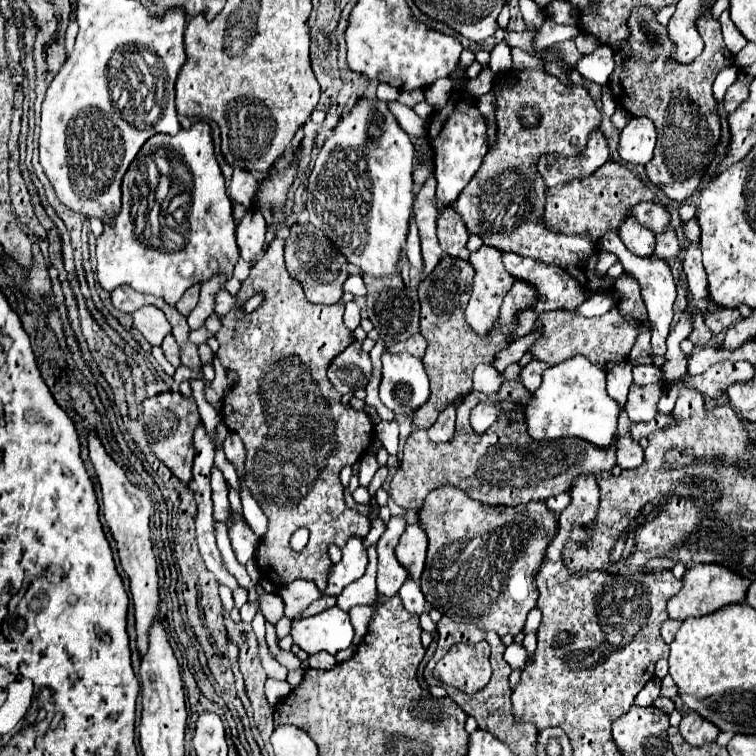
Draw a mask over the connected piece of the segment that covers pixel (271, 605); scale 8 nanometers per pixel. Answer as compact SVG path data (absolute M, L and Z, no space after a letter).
M258 598L258 606L260 606L264 620L270 624L276 624L284 614L282 598Z

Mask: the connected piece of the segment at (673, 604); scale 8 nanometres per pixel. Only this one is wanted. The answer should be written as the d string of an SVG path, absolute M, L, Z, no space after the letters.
M696 564L694 568L686 570L682 590L674 598L668 600L668 614L674 620L686 620L690 616L706 616L710 612L720 610L722 606L744 602L748 586L750 586L750 580L726 570L724 566L718 566L718 564Z

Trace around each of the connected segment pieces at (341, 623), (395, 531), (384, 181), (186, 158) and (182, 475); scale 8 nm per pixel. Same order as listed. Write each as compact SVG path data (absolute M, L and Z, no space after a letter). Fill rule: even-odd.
M334 606L310 618L294 618L290 636L292 644L300 646L308 656L318 652L336 654L352 644L354 628L348 612Z
M392 516L388 522L386 532L382 534L382 538L376 544L378 550L378 576L376 576L376 584L378 584L378 592L382 594L382 598L392 598L394 594L398 594L400 586L406 582L408 572L400 566L400 562L394 556L394 548L398 544L398 538L402 536L406 528L404 518Z
M360 98L344 112L338 126L334 128L334 134L324 142L308 176L306 210L310 214L310 224L326 232L348 262L374 276L392 274L398 264L400 250L406 244L408 218L414 202L412 160L414 144L410 136L400 128L394 114L388 110L388 102L382 102L378 98Z
M196 122L188 130L180 130L176 136L156 134L152 136L138 158L130 164L126 178L122 180L122 210L116 216L114 226L104 226L102 236L96 244L96 282L112 292L114 288L126 284L142 294L152 294L166 300L170 306L182 298L182 294L194 286L204 284L212 276L226 274L232 278L234 264L238 262L238 246L236 246L236 224L232 218L232 202L226 194L224 176L214 156L214 144L210 136L210 126L206 122ZM160 148L170 148L182 156L184 168L176 170L174 176L184 174L190 180L184 180L184 186L190 188L190 204L186 206L184 220L170 220L170 236L168 250L148 246L138 240L136 220L142 210L142 198L148 198L146 188L146 158Z
M180 392L156 394L142 402L142 416L146 422L146 434L152 454L162 464L166 464L182 484L188 484L192 480L192 460L194 460L192 436L196 426L200 424L200 414L194 398L184 398Z

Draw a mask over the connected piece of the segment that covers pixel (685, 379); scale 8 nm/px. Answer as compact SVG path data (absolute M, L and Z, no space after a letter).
M718 362L710 366L704 374L700 376L682 376L680 382L684 386L690 386L698 390L702 396L710 400L718 400L726 388L734 382L746 382L754 376L754 368L748 362Z

